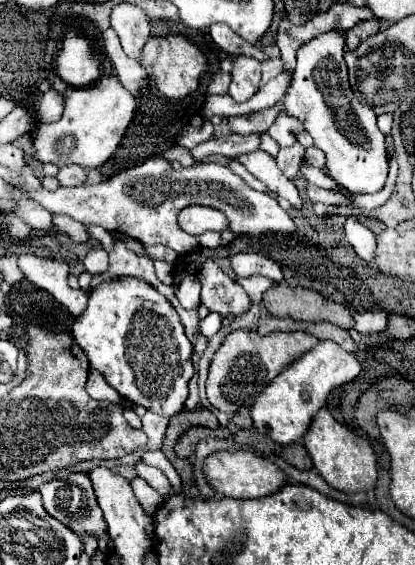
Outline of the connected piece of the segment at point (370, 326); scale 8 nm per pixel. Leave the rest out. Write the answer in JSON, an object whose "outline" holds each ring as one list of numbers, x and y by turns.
{"outline":[[375,309,375,311,365,311,365,313,355,313,355,331,363,335,371,333,381,333,387,327,387,317,389,313,385,309]]}

